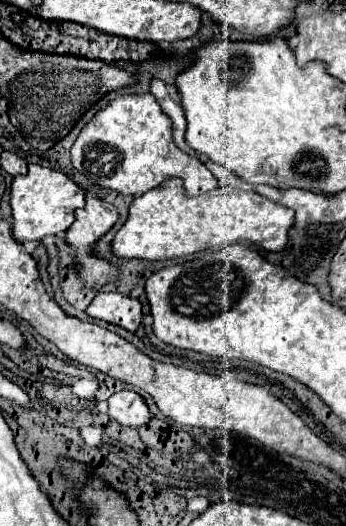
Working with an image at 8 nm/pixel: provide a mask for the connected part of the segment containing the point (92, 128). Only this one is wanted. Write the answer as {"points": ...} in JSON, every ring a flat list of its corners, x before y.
{"points":[[129,94,113,100,79,134,71,148,77,172,93,184,125,196,141,196,169,178,181,178,187,196,201,196,219,186,211,170,173,142,173,124,151,94]]}

